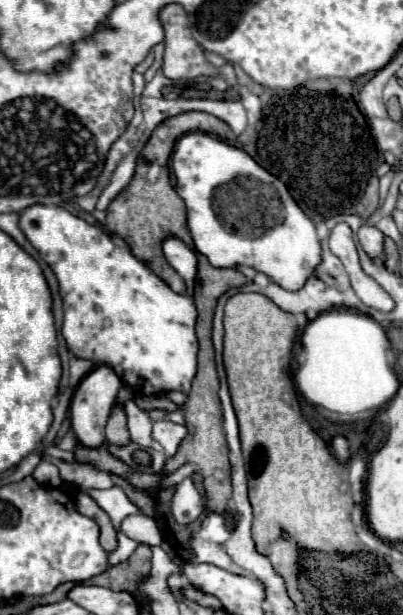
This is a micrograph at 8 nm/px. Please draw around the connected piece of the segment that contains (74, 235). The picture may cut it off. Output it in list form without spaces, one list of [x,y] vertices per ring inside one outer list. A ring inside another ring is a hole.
[[[30,205],[20,213],[20,229],[58,279],[64,307],[62,335],[76,357],[110,365],[122,381],[138,383],[136,389],[146,395],[172,389],[190,391],[198,353],[192,291],[198,259],[184,241],[178,237],[166,237],[162,241],[166,261],[188,285],[186,293],[178,295],[126,247],[116,247],[102,229],[62,207]]]

